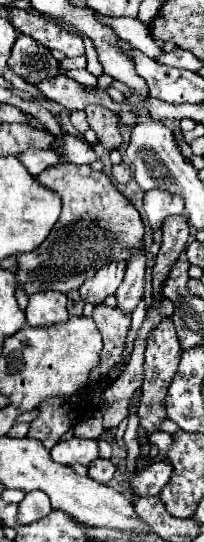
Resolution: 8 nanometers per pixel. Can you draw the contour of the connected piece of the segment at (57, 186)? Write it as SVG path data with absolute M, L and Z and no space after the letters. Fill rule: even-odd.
M56 165L40 173L38 183L52 189L62 199L62 213L54 229L42 245L30 253L16 255L16 281L26 295L60 291L70 293L96 273L108 261L128 259L128 249L140 247L144 241L144 223L134 205L112 185L104 173L92 171L88 165Z

